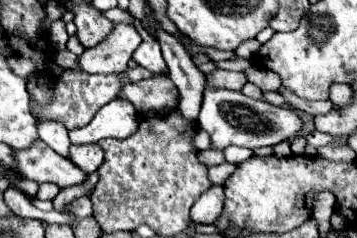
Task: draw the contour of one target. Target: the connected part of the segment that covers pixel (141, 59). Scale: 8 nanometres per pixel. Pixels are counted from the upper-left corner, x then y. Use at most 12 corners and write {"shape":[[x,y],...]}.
{"shape":[[138,19],[134,26],[142,44],[132,54],[140,66],[156,74],[166,72],[158,42]]}

